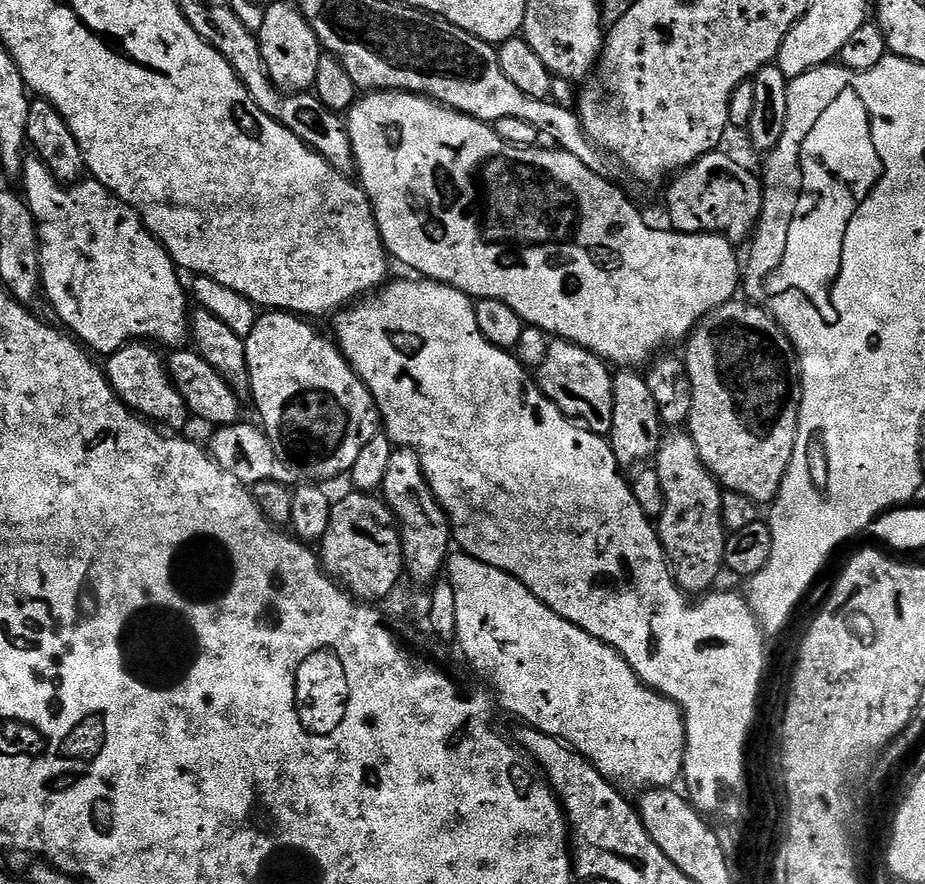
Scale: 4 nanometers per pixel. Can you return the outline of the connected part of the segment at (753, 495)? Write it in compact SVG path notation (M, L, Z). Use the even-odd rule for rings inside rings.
M733 298L722 306L707 312L704 317L692 329L687 337L688 349L682 352L682 359L688 367L688 377L692 383L692 405L686 431L691 436L694 446L698 448L698 458L712 471L712 477L719 482L721 489L729 492L737 492L746 498L750 498L758 506L768 506L775 501L781 486L786 483L785 474L790 466L790 458L794 454L794 442L796 441L796 410L797 401L792 401L792 383L798 380L798 364L795 352L792 351L792 343L788 341L788 335L778 326L778 322L768 311L758 304L749 302L744 298Z

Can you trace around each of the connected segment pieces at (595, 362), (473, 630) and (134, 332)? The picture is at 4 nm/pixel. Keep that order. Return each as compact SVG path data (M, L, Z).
M553 339L546 350L546 358L542 358L539 368L535 369L534 379L536 385L542 390L542 394L562 414L572 420L579 428L590 430L594 434L607 437L612 430L612 419L614 418L614 390L612 389L613 373L609 365L590 350L578 346L569 340Z
M456 550L449 555L446 561L446 580L453 587L454 592L455 617L457 618L455 643L460 643L460 648L464 651L464 656L468 659L469 666L485 680L483 683L490 689L495 703L501 709L504 707L510 715L524 720L520 722L523 722L527 727L536 728L540 732L550 734L556 740L561 740L569 748L575 750L577 754L589 760L606 779L611 780L613 784L621 789L638 788L637 790L647 790L666 788L675 785L681 779L684 770L684 747L686 746L684 713L681 712L679 706L673 700L668 700L661 692L656 692L642 683L638 678L638 674L634 674L631 666L612 647L602 643L598 638L586 634L586 630L574 626L566 618L554 614L554 610L550 610L550 606L546 606L541 602L533 592L526 590L526 586L522 586L522 582L518 582L518 578L514 578L510 574L506 574L470 554Z
M39 158L31 159L25 159L22 164L22 181L24 180L22 196L27 201L28 208L36 220L37 238L40 248L40 282L42 292L44 296L48 295L48 300L52 303L52 308L56 311L57 318L61 320L59 323L75 339L79 340L85 349L91 350L93 353L104 352L103 354L111 354L117 352L120 347L129 342L155 342L157 345L172 344L168 346L183 345L180 343L183 340L187 341L190 336L188 330L190 303L188 304L188 296L184 293L183 286L180 285L181 273L178 271L176 265L172 263L172 258L165 248L148 233L144 223L140 221L140 215L126 202L118 199L110 189L99 184L98 181L91 178L84 178L77 183L65 186L52 176L51 170L47 168L43 161Z

